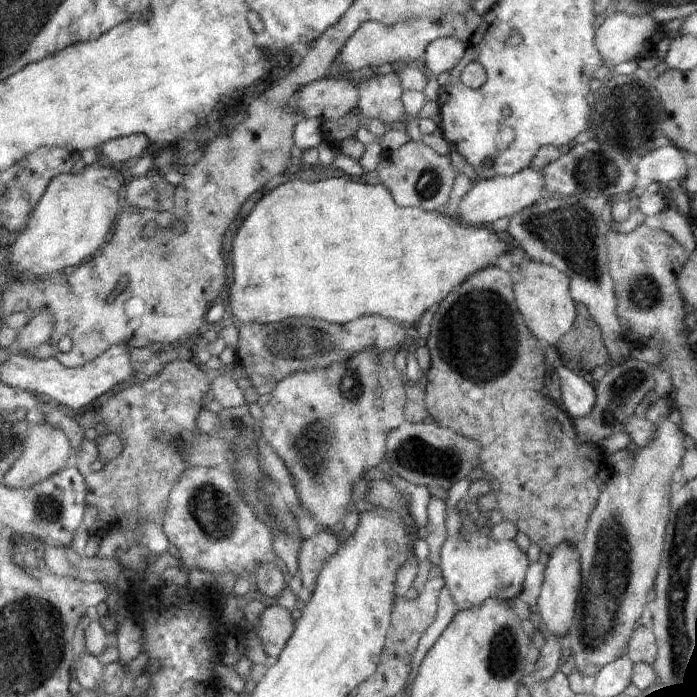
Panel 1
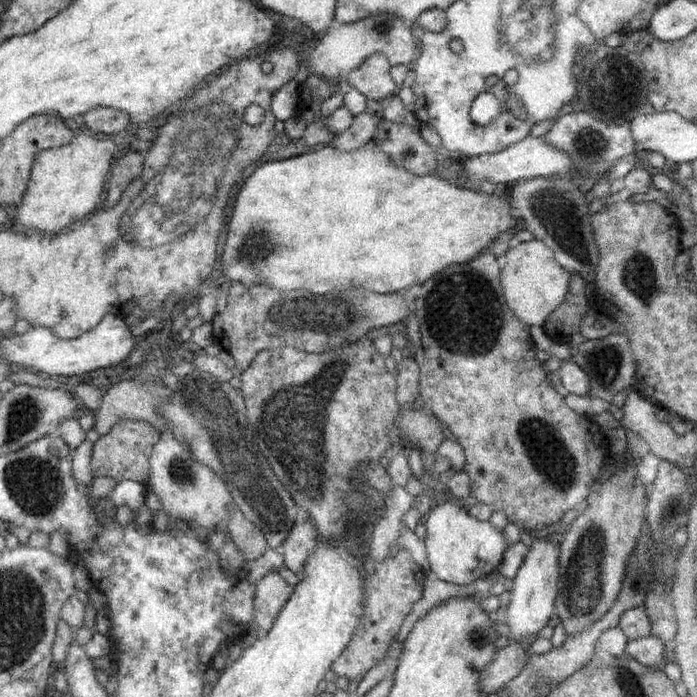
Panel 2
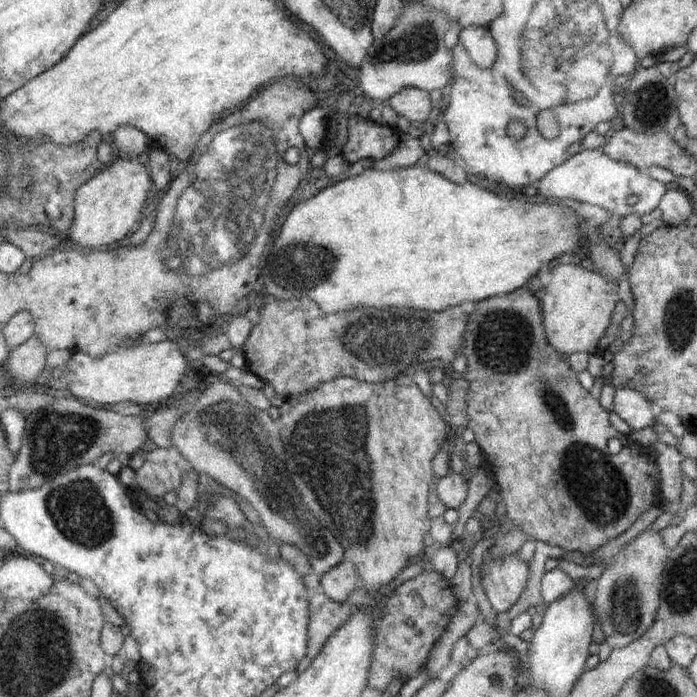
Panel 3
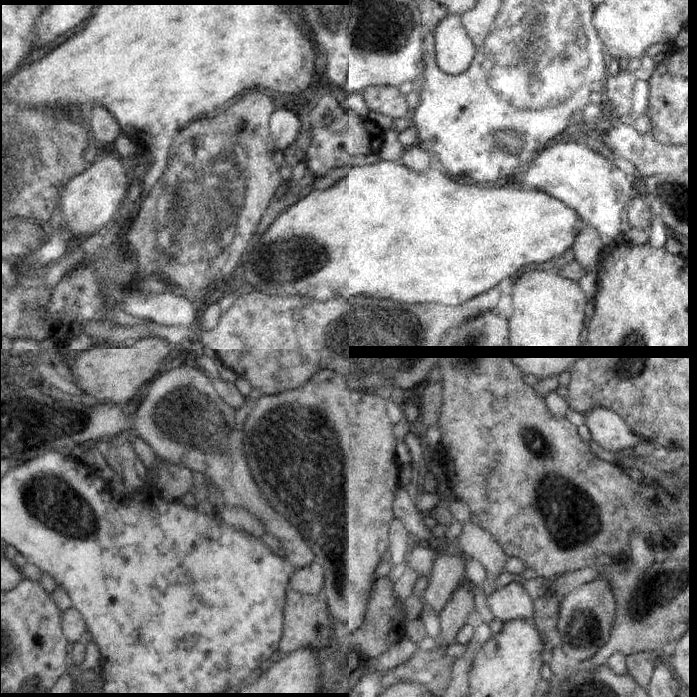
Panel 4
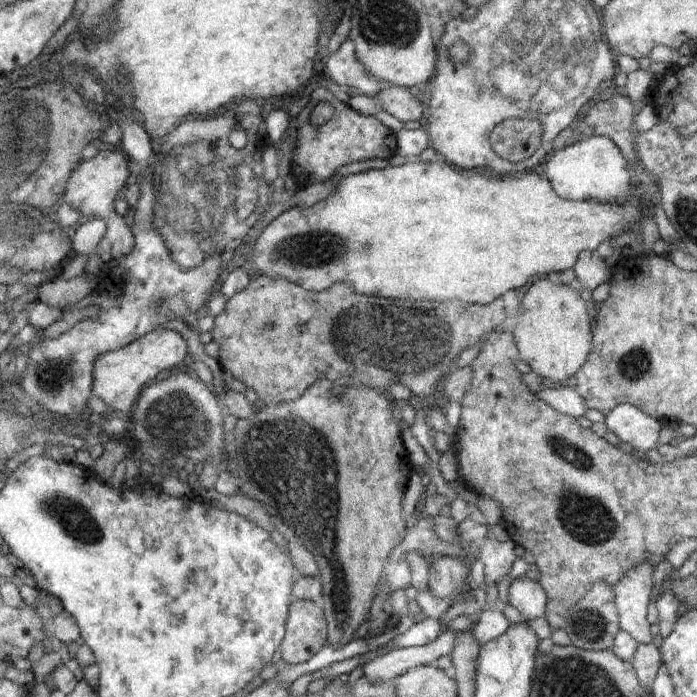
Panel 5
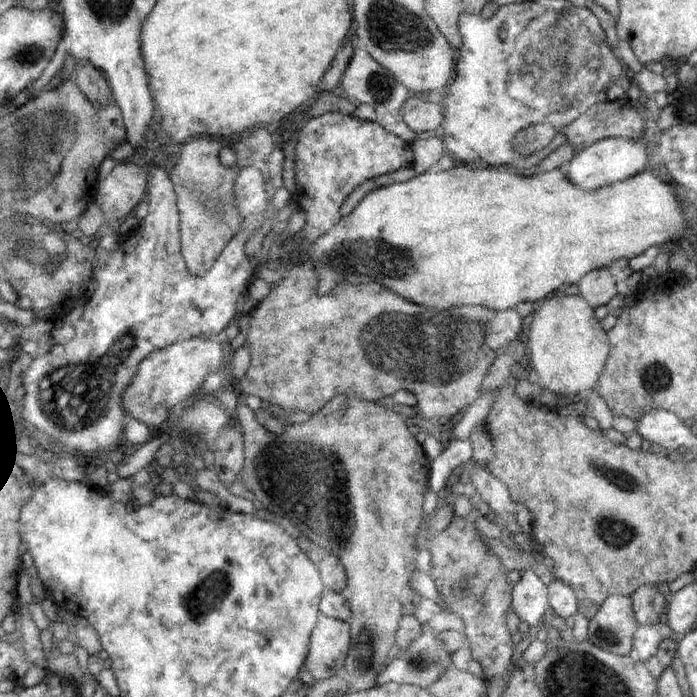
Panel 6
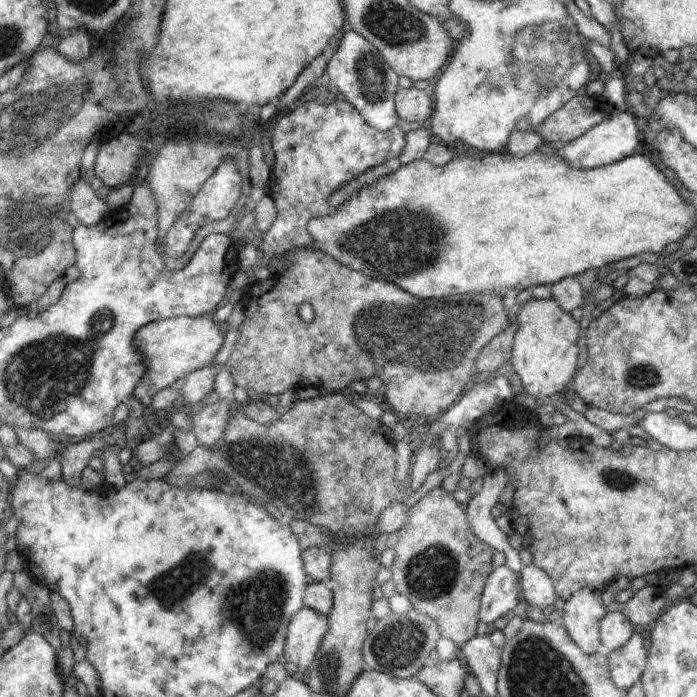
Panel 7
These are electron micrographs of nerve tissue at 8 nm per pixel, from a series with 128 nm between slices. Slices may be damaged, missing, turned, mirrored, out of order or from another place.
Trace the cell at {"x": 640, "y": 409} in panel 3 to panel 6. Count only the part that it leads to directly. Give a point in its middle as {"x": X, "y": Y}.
{"x": 666, "y": 428}

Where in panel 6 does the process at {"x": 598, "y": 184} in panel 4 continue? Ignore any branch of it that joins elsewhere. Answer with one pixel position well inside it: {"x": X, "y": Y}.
{"x": 609, "y": 161}

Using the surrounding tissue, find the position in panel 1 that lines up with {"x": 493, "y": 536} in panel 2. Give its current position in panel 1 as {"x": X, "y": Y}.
{"x": 505, "y": 563}

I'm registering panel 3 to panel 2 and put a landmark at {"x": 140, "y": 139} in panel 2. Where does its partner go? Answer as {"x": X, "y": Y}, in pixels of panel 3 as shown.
{"x": 177, "y": 168}

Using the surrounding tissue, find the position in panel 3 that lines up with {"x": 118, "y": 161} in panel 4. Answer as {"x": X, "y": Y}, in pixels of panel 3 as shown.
{"x": 138, "y": 161}

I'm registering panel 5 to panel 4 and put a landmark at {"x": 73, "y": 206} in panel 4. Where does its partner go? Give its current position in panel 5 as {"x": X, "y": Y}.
{"x": 71, "y": 201}

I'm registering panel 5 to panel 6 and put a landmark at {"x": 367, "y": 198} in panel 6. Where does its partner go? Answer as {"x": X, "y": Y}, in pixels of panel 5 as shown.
{"x": 352, "y": 186}

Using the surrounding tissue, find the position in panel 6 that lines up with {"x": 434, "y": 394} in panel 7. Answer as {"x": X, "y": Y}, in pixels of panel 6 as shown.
{"x": 454, "y": 404}

